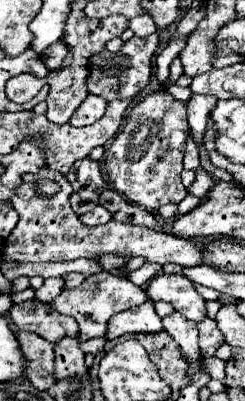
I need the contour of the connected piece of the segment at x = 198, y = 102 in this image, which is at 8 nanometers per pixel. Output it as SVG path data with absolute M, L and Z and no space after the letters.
M192 94L190 102L188 102L188 124L192 130L192 138L198 146L204 144L208 116L214 110L216 102L218 100L214 96L196 96L196 94Z

